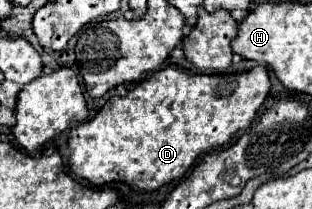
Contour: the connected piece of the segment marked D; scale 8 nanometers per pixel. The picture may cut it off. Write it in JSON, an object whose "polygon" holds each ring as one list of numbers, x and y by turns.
{"polygon":[[168,65,140,81,126,97,110,97,92,121,86,121,70,131,70,171,94,185,126,183,136,191,156,191,162,185,184,177,198,157,218,151,236,131,250,127,254,113,268,97,268,91,270,79,264,67,232,75,204,75,184,71,178,65]]}

